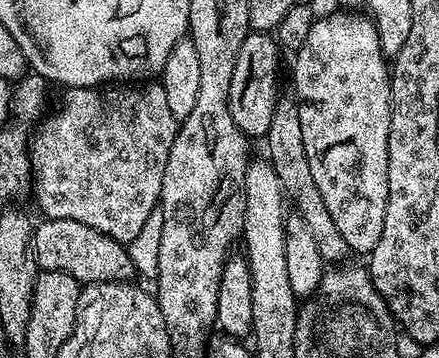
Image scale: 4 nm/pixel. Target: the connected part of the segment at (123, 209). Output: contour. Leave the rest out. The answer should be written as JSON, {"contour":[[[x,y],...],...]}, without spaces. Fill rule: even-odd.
{"contour":[[[150,80],[145,84],[130,84],[127,90],[110,90],[114,88],[70,88],[65,91],[62,98],[62,107],[55,114],[47,113],[37,123],[29,140],[30,169],[32,171],[32,193],[38,201],[38,206],[43,210],[46,218],[63,218],[64,220],[76,220],[80,224],[88,224],[88,228],[96,228],[104,236],[112,240],[129,244],[136,236],[140,236],[140,228],[149,218],[155,217],[156,207],[162,196],[162,181],[164,180],[164,164],[168,164],[168,152],[178,135],[179,119],[172,116],[168,108],[168,99],[164,96],[164,88],[161,81]]]}

